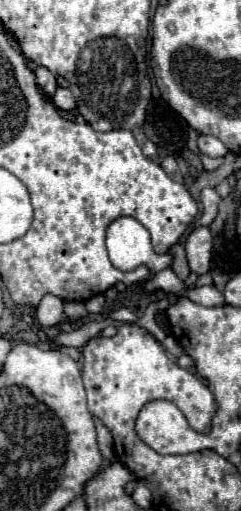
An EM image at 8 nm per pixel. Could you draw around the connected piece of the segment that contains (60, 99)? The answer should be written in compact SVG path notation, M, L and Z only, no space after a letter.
M59 87L59 89L55 91L55 95L53 95L53 103L55 103L59 109L65 109L65 111L75 109L75 99L73 99L71 91L65 89L65 87Z

